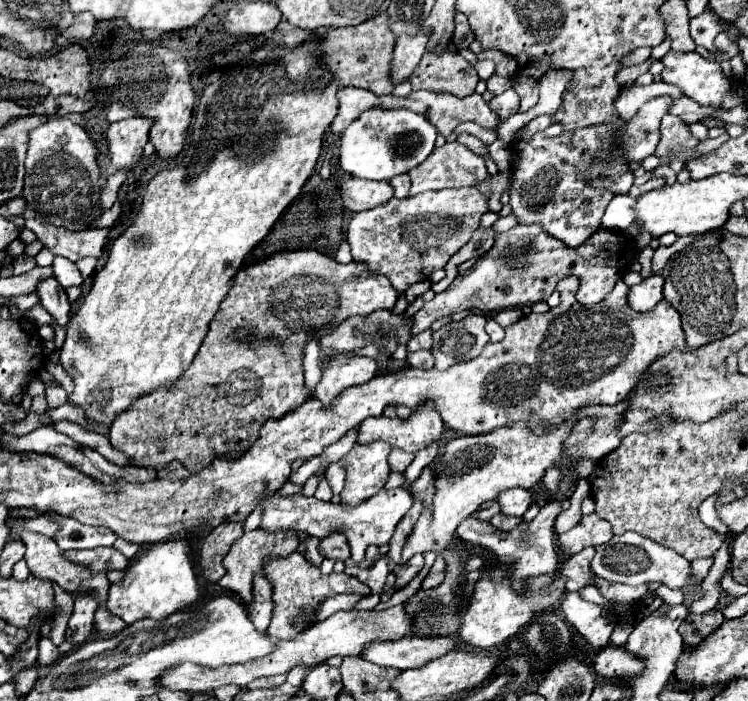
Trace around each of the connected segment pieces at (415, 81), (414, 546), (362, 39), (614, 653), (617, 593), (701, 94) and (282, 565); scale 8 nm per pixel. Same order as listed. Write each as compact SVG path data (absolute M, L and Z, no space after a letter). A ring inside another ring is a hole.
M446 50L442 56L426 52L416 72L410 76L410 82L414 90L450 92L458 98L464 98L474 94L480 78L470 62L466 62L460 54Z
M628 398L614 404L590 404L582 410L576 410L574 416L566 418L562 426L544 426L544 432L534 432L526 422L518 422L518 426L506 426L492 430L490 434L480 436L462 436L446 444L444 454L432 464L436 470L436 484L440 488L436 490L432 510L424 506L420 520L414 526L414 532L406 540L406 546L402 550L402 564L408 562L418 552L434 550L440 554L452 540L458 524L466 520L472 512L480 508L482 502L496 500L502 490L510 488L534 488L546 474L548 468L562 468L578 458L590 458L598 460L602 454L610 454L614 448L618 448L618 426L624 422L624 412L628 410ZM582 418L592 418L590 432L582 444L576 444L572 448L564 448L564 440L572 434L576 424Z
M382 12L358 26L322 30L320 32L320 62L325 65L334 78L339 80L339 87L352 86L370 90L378 96L392 92L392 82L388 76L390 62L394 52L394 36L388 28L388 14Z
M606 646L594 656L592 668L606 680L626 682L630 674L638 674L638 670L642 670L642 662L638 662L638 658L634 658L634 654L630 654L626 648Z
M596 578L596 588L602 592L606 600L618 600L624 606L632 606L642 602L642 596L648 594L648 586L626 586L626 584L612 584L604 578Z
M670 50L664 58L662 78L668 84L676 84L684 94L702 106L720 106L726 90L732 82L724 78L718 62L708 62L694 52Z
M292 552L286 558L268 558L264 564L266 578L274 586L274 616L268 628L268 634L280 640L290 640L304 628L304 614L310 614L316 602L322 602L322 598L328 598L330 594L362 594L368 596L370 588L362 584L358 578L348 576L346 572L342 574L328 574L324 576L318 566L312 566L302 554Z

